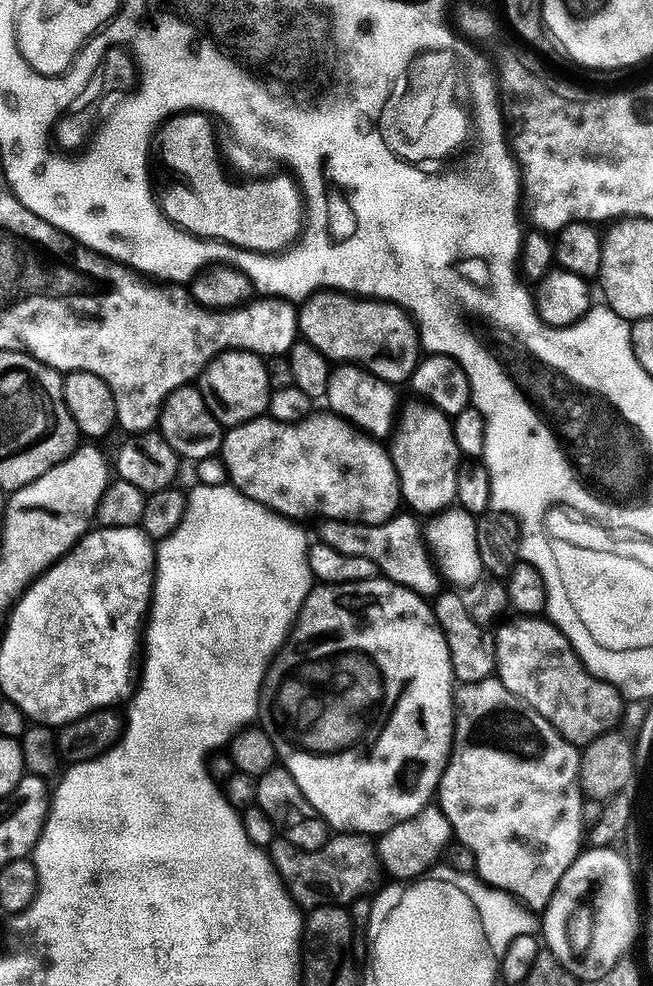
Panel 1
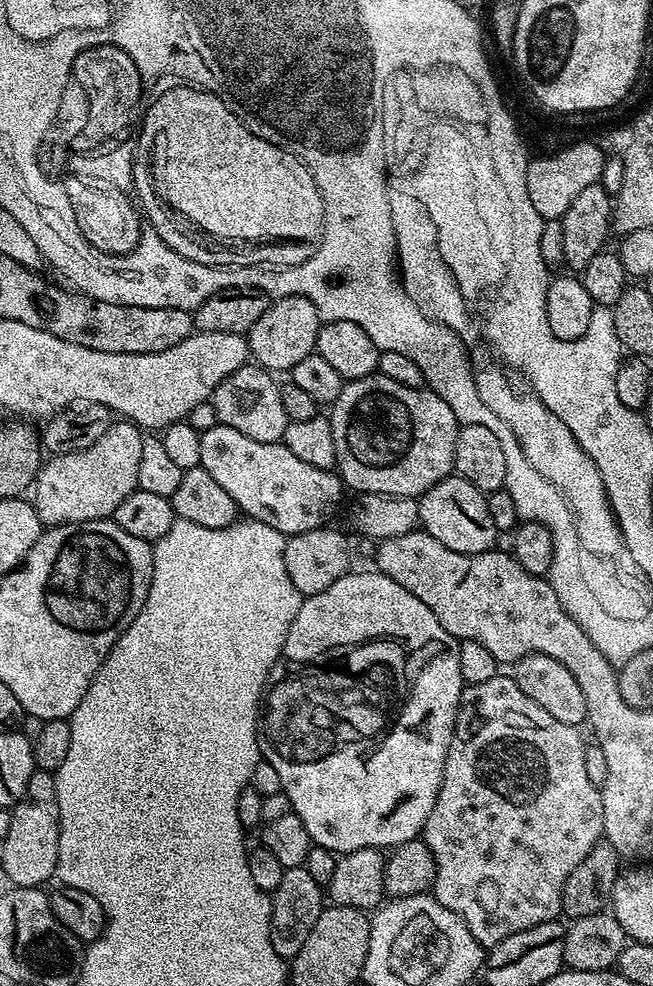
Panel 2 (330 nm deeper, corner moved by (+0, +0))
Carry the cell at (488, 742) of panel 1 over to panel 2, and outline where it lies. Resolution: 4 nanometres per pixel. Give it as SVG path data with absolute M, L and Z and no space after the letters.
M498 674L490 678L490 682L469 684L460 696L460 713L456 715L456 728L452 732L442 782L434 806L424 823L422 838L426 846L430 846L430 854L434 854L436 880L432 883L431 891L436 892L437 902L444 907L445 913L458 914L466 922L470 934L474 934L480 947L485 950L498 946L498 942L510 938L510 934L518 934L522 930L530 930L530 926L538 926L547 920L557 919L564 907L562 894L566 878L570 878L574 866L578 866L578 862L582 862L582 858L590 854L592 847L601 843L604 835L604 798L601 789L592 784L586 774L584 757L586 740L580 737L580 731L577 725L558 722L558 718L550 718L550 714L546 714L546 710L538 706L538 702L522 694L522 690L511 675Z

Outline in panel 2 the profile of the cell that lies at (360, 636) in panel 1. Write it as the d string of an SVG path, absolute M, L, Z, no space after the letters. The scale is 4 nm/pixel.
M375 570L349 571L348 575L338 578L334 586L326 586L326 590L301 599L298 614L286 634L282 658L276 662L274 679L262 697L256 741L260 744L261 757L278 770L281 789L289 796L292 811L302 818L313 844L321 844L337 854L363 848L391 850L423 833L424 823L440 789L452 732L456 728L456 715L460 713L460 696L466 687L462 669L458 666L459 649L456 637L441 626L438 618L434 618L410 590L402 590L398 582Z

